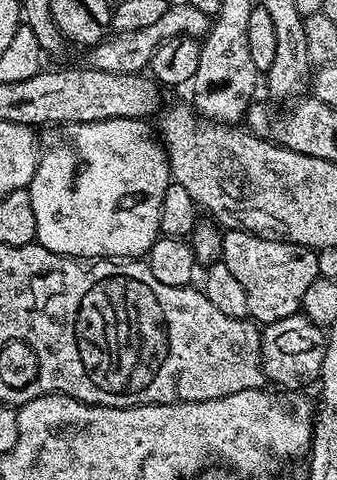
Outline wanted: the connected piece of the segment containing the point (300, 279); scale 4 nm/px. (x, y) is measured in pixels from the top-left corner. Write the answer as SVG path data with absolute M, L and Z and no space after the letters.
M229 230L221 237L220 263L235 274L247 293L247 310L258 325L279 322L279 318L295 316L301 312L303 294L307 294L311 282L319 279L317 252L301 244L290 244L284 238L268 240L257 236L253 230Z

